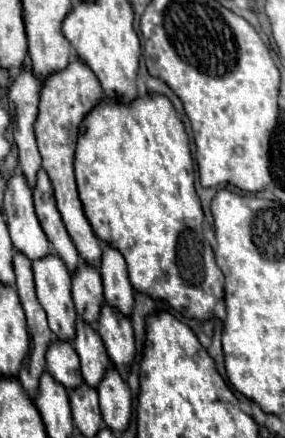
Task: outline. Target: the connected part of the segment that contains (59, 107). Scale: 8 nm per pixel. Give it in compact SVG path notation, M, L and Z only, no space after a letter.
M72 61L64 71L58 71L44 81L42 93L40 93L40 113L36 119L36 141L38 141L38 149L42 157L42 167L48 173L50 183L54 187L58 211L62 215L66 231L72 237L80 257L86 263L92 263L94 267L102 259L102 245L98 237L94 235L88 219L84 217L84 209L78 199L78 189L76 189L76 179L74 179L74 151L76 151L78 129L84 117L100 101L102 101L102 87L96 75L82 61Z

